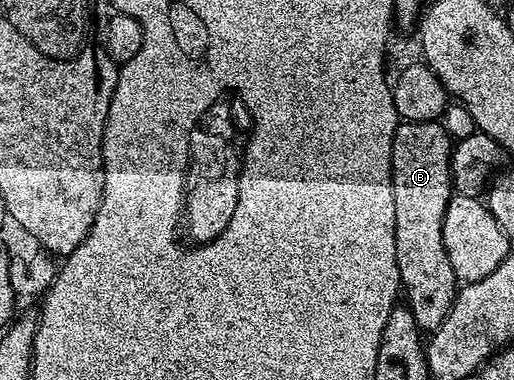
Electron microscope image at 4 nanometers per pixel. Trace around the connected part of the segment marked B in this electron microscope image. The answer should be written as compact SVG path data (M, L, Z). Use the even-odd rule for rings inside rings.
M408 120L399 123L392 138L392 194L396 198L396 266L402 279L401 291L410 313L423 333L435 332L452 306L460 282L454 277L452 262L444 250L444 214L452 195L450 149L452 139L438 120Z

